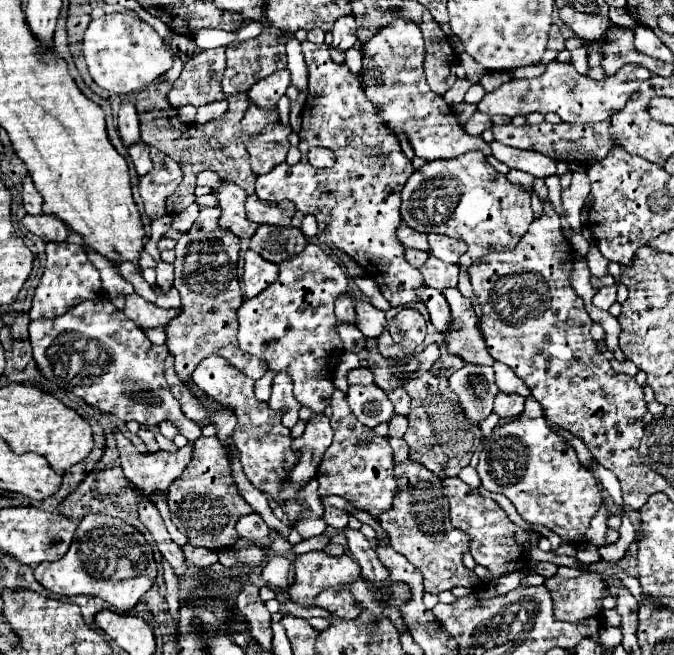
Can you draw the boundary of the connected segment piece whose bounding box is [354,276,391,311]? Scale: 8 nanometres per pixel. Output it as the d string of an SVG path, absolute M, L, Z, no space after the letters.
M370 276L356 278L354 281L362 293L370 299L370 302L378 309L387 311L390 304L381 293L378 284Z

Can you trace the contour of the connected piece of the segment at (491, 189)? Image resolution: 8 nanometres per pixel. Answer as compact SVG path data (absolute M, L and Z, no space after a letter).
M472 151L472 153L464 153L452 161L428 161L424 163L418 171L414 171L414 175L408 179L408 183L402 189L402 219L414 227L416 231L436 231L438 223L442 217L446 217L446 231L454 231L458 229L458 239L466 241L468 250L472 253L466 255L466 259L462 263L474 263L476 260L488 255L490 251L498 249L504 251L516 247L518 239L528 231L530 223L534 221L534 213L530 209L530 197L532 197L532 189L524 189L520 185L510 183L502 173L498 173L490 163L486 163L486 157L482 151Z

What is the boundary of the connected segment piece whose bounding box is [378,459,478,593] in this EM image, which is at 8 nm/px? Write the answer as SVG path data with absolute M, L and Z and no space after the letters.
M410 459L398 463L394 467L394 475L398 481L394 505L378 517L380 525L390 537L392 549L412 561L414 567L424 575L424 589L428 593L440 593L456 585L476 587L476 573L466 569L462 563L462 555L470 549L470 539L464 531L452 527L450 523L448 501L442 493L442 479Z

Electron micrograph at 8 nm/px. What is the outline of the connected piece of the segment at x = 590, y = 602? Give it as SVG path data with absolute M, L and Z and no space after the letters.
M584 571L574 579L552 579L554 617L558 621L578 623L586 617L598 617L602 613L602 589L600 575Z

